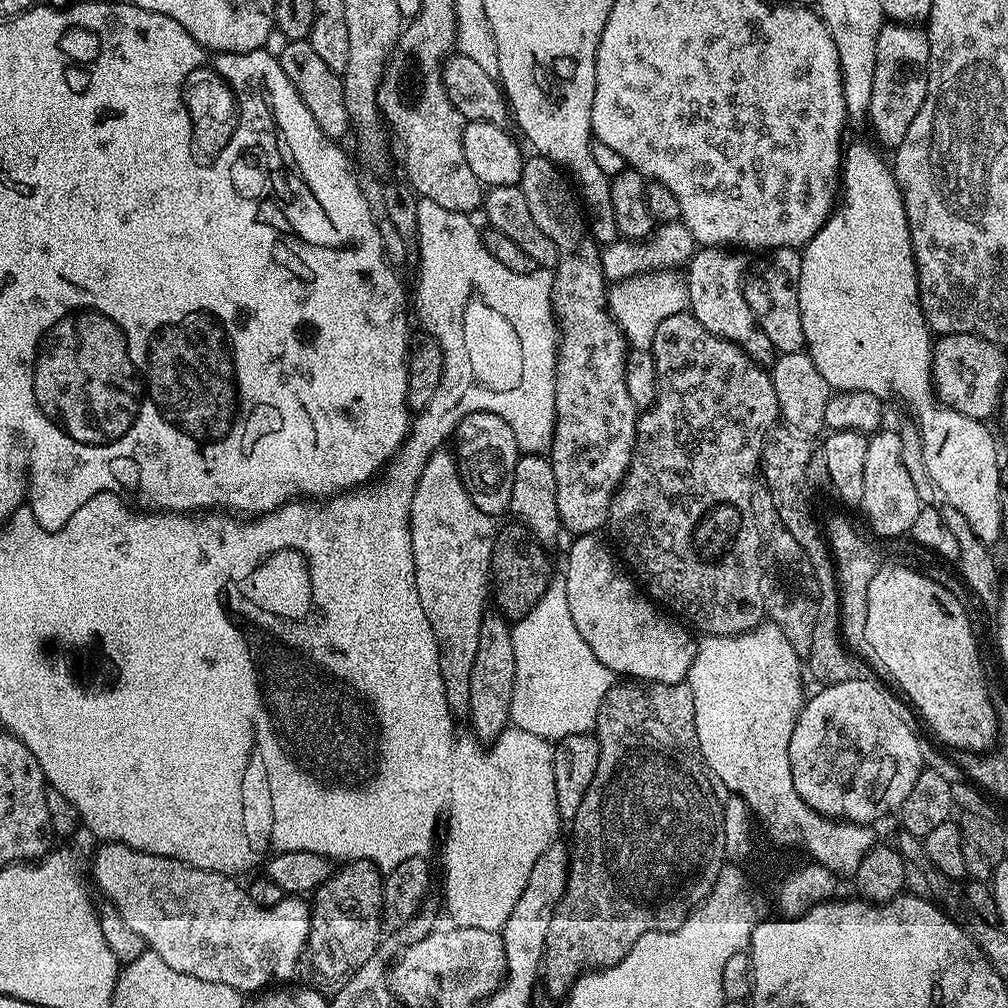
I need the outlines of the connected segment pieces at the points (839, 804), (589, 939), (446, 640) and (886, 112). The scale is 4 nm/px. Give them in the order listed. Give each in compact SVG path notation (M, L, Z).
M861 678L850 682L829 684L807 697L794 734L790 734L790 774L794 774L794 790L818 814L834 820L848 820L852 824L875 825L876 820L895 813L903 806L906 796L918 781L925 767L920 753L920 740L912 728L896 713L892 700L872 681Z
M616 682L602 698L602 706L598 710L598 718L594 735L600 742L598 754L598 770L594 774L594 782L590 782L590 790L586 790L586 798L582 798L582 806L578 806L578 814L571 820L572 844L570 843L570 859L568 862L568 881L564 897L558 902L558 906L552 911L550 918L550 930L546 930L546 942L544 943L544 963L542 965L542 984L548 987L548 992L557 1002L563 1001L572 983L578 977L589 971L602 968L612 968L642 938L647 932L669 932L678 930L682 922L688 917L694 902L702 902L712 892L714 882L718 878L720 869L726 863L724 851L724 809L721 797L716 797L712 789L713 781L710 773L704 766L704 760L700 757L698 746L698 734L695 732L694 696L687 682L678 684L663 684L662 682Z
M441 450L435 452L426 462L426 466L422 470L422 478L418 478L418 486L414 490L414 502L410 506L410 542L414 550L414 566L416 567L416 585L418 586L418 602L422 602L422 610L426 614L426 618L430 622L430 630L434 630L434 638L438 642L438 650L440 651L440 669L442 670L442 682L444 683L444 693L446 694L446 702L453 713L467 713L468 703L470 702L470 670L474 667L474 658L478 655L478 630L482 630L482 622L486 615L484 609L484 599L490 596L490 573L492 571L492 551L494 550L494 542L496 541L496 533L498 524L493 517L482 514L482 510L478 510L478 506L474 506L474 502L470 502L470 493L466 490L464 480L460 476L459 463L451 451Z
M888 22L881 28L874 58L874 90L870 94L870 110L866 117L867 123L872 123L881 149L895 150L902 146L902 138L910 131L910 122L914 122L918 110L922 110L929 62L930 42L923 27Z

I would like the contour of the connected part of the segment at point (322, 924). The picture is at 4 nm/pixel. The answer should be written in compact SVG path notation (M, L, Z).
M353 860L337 867L329 880L318 886L310 900L312 921L306 949L306 963L302 968L302 976L306 979L307 987L322 993L325 998L331 998L350 982L356 970L365 964L376 952L382 943L380 928L382 929L382 890L384 889L384 876L379 868L375 868L368 860Z

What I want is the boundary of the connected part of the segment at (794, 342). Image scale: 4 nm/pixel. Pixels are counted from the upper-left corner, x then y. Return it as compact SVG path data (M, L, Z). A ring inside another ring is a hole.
M778 248L775 249L772 260L772 268L765 270L761 276L756 276L747 281L744 286L744 297L762 330L766 330L766 338L774 342L777 353L781 352L803 352L804 335L802 334L802 314L798 306L798 282L802 274L802 256L795 248Z

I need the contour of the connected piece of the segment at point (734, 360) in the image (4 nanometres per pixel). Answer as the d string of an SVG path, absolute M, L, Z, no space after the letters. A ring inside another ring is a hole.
M691 311L670 314L670 318L666 318L662 326L658 326L651 353L656 367L656 397L650 407L639 413L636 421L636 441L632 451L632 461L623 482L612 495L606 532L612 535L611 543L613 545L616 543L620 547L619 555L622 560L624 555L625 560L623 563L625 565L628 563L632 567L631 575L639 581L643 591L657 605L663 606L669 613L675 614L681 621L687 622L697 633L700 631L700 634L704 636L737 636L759 627L766 616L764 557L759 528L756 525L755 516L752 515L752 497L758 486L756 485L758 469L762 464L770 430L775 429L780 420L778 394L774 394L774 382L765 365L755 364L741 348L734 346L734 342L726 338L718 338L718 334L710 334L710 330L706 330L706 326L702 326L702 322L698 322L698 318L694 318Z

